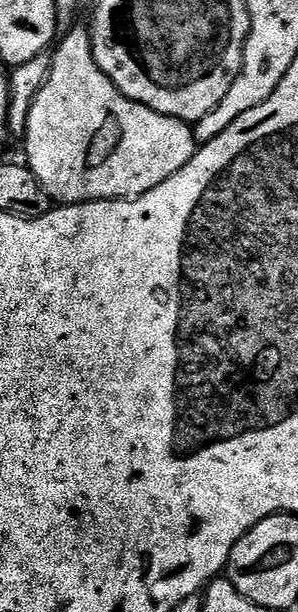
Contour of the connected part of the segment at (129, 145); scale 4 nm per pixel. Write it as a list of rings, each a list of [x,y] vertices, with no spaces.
[[[76,25],[65,34],[61,36],[62,44],[60,39],[53,48],[50,76],[32,101],[24,136],[25,166],[38,178],[51,200],[69,205],[136,199],[184,169],[196,150],[193,126],[124,97],[124,93],[120,93],[120,89],[116,89],[102,72],[100,65],[96,65],[90,32],[85,26]]]

